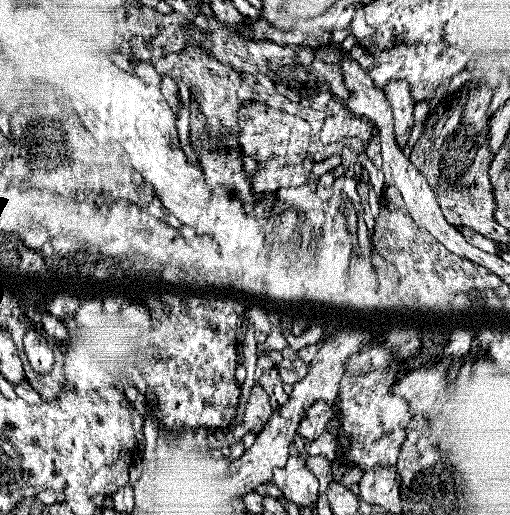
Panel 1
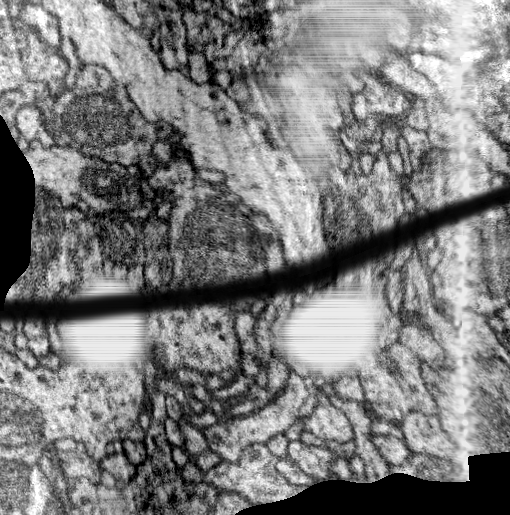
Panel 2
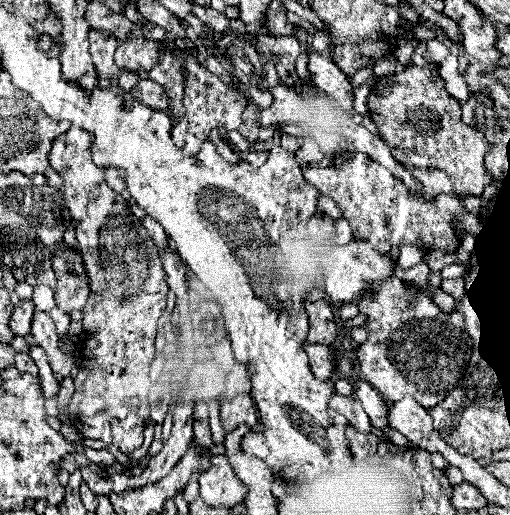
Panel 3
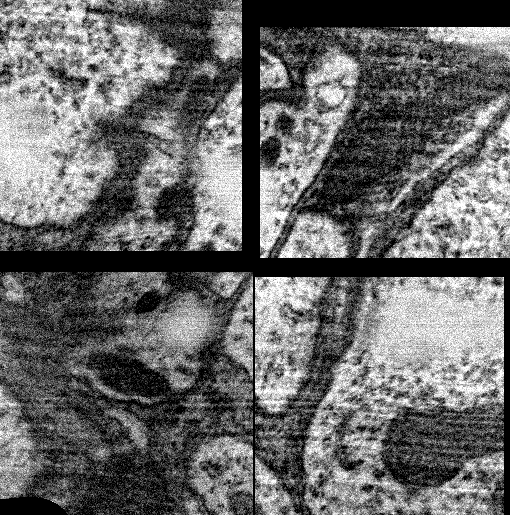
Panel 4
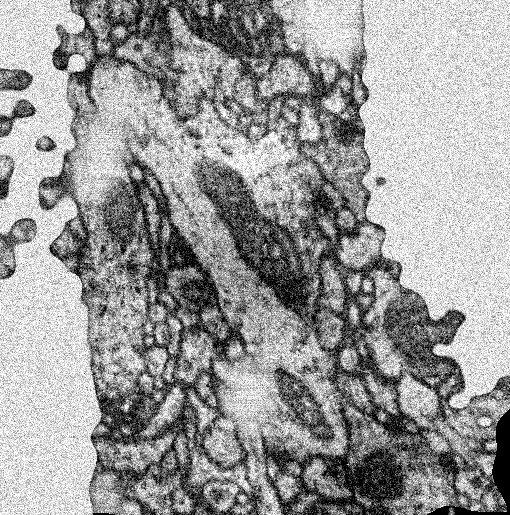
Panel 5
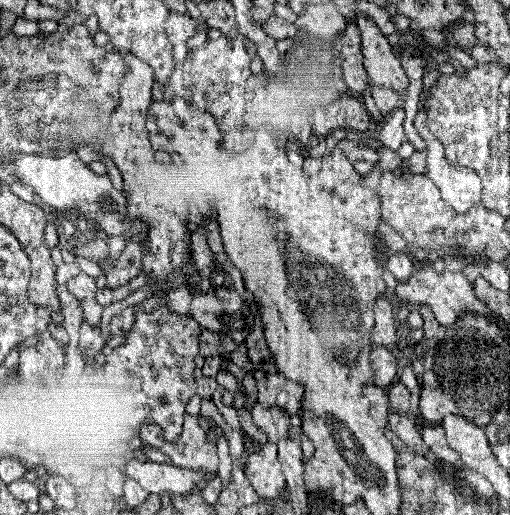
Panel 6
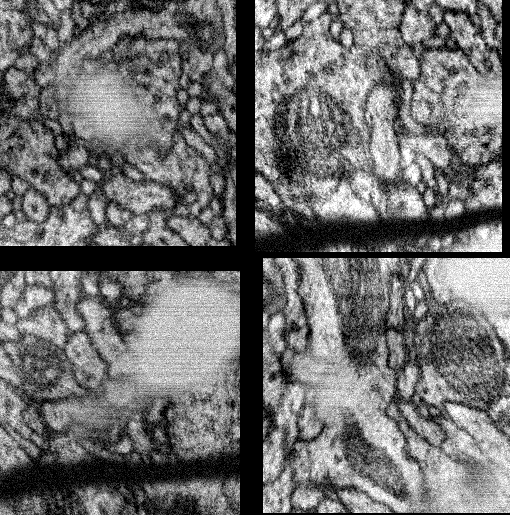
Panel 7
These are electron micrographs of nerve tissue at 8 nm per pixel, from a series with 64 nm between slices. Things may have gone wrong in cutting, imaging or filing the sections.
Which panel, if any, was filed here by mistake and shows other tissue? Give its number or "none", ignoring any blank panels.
4

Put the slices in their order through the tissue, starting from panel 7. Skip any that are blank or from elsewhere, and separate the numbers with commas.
7, 6, 5, 3, 2, 1

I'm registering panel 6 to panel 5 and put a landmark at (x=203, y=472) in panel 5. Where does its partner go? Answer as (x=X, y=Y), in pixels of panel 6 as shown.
(x=245, y=504)

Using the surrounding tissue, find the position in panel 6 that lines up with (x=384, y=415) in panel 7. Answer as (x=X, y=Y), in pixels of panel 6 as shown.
(x=380, y=433)

